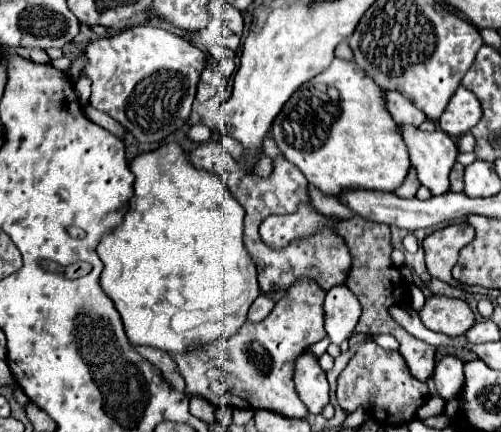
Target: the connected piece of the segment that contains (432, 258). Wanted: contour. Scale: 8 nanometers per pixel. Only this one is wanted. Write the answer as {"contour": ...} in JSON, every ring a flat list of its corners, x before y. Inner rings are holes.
{"contour":[[458,223,448,225,444,229,438,229,430,233,424,241,424,253,426,253,426,267,428,273,452,287,462,287,452,277,452,267,458,259,458,253,462,247,466,247,474,239,474,227,470,223]]}

